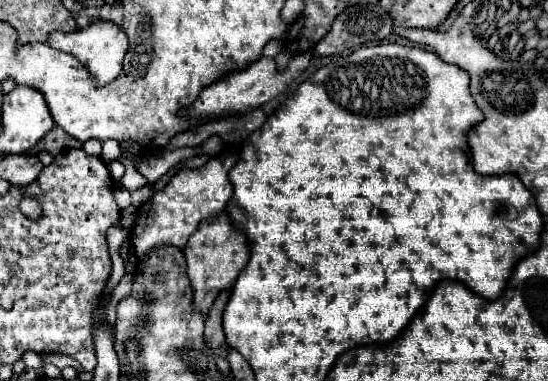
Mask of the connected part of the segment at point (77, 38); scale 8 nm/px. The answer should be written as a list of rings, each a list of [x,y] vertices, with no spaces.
[[[95,22],[87,28],[81,28],[77,32],[69,32],[69,34],[55,32],[49,36],[47,44],[55,50],[61,50],[61,52],[67,52],[67,54],[79,58],[79,62],[83,62],[83,66],[89,70],[95,86],[109,84],[113,78],[117,78],[117,74],[121,72],[121,66],[123,66],[125,52],[127,52],[125,32],[111,22]]]

